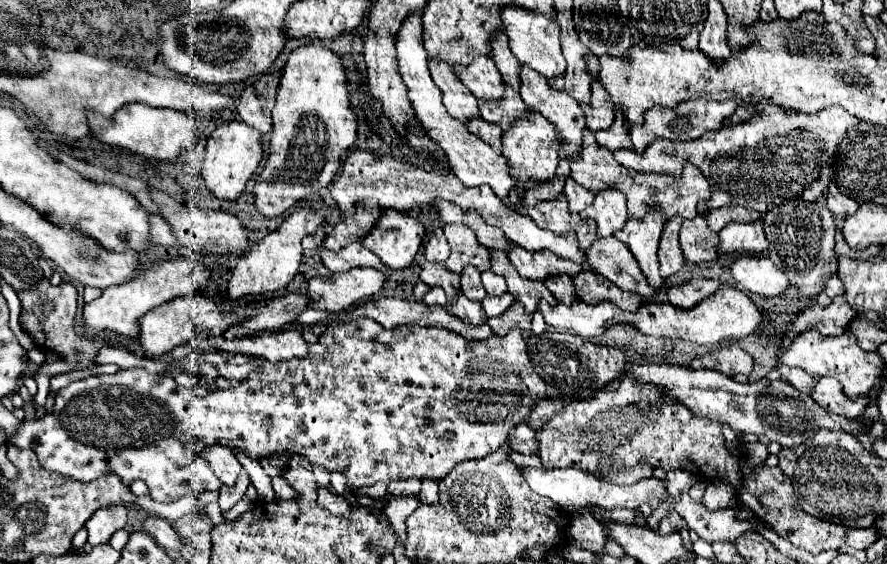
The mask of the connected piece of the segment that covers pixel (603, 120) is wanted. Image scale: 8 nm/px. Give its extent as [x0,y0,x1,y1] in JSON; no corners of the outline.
[583,81,615,131]

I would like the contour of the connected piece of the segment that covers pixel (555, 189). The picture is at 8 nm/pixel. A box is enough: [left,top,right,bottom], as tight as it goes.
[523,161,569,207]

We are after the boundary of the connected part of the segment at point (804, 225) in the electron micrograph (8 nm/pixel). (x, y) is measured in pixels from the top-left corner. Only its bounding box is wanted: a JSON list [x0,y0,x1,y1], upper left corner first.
[763,197,837,297]

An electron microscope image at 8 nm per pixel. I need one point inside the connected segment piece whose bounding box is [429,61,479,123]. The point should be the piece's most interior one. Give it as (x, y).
(461, 104)

